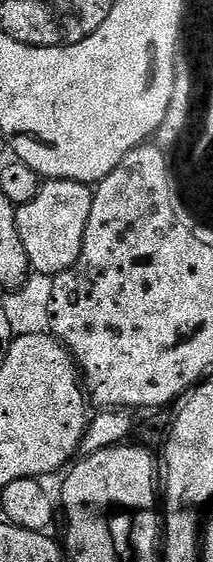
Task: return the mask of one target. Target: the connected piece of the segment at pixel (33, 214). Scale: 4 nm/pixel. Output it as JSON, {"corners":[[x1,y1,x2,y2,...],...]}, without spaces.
{"corners":[[45,180,41,184,38,195,30,199,30,203,19,206,16,211,18,235,22,235,22,247,26,247,26,255,30,259,33,270,55,277,57,273,72,268,82,251,82,239,86,235,86,223,90,219,93,190,83,181]]}

